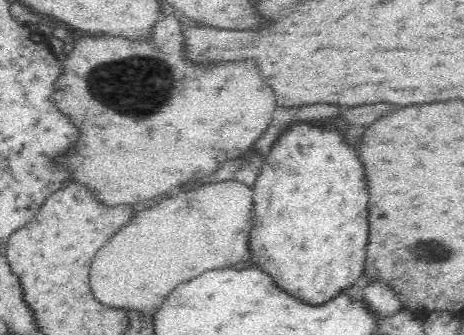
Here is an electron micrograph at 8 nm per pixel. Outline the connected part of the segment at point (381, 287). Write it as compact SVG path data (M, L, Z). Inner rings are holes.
M371 282L366 286L363 290L362 301L378 318L392 316L403 306L400 299L396 297L396 293L384 282Z

